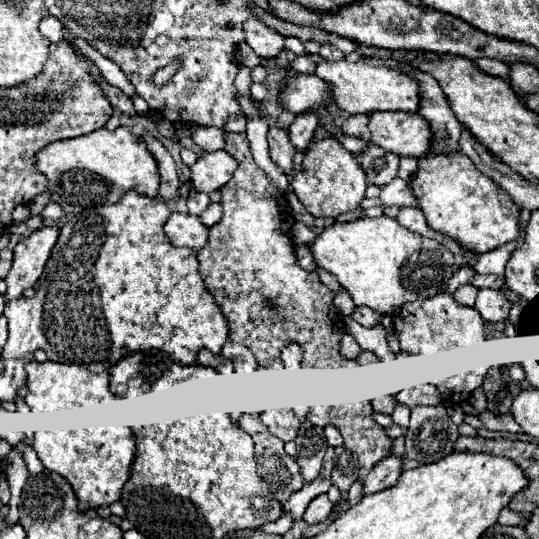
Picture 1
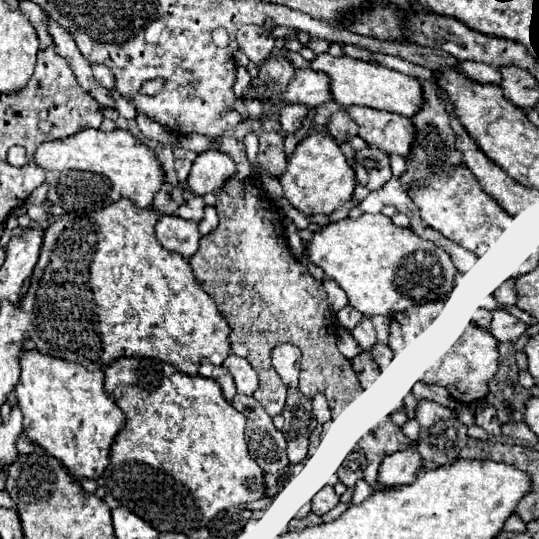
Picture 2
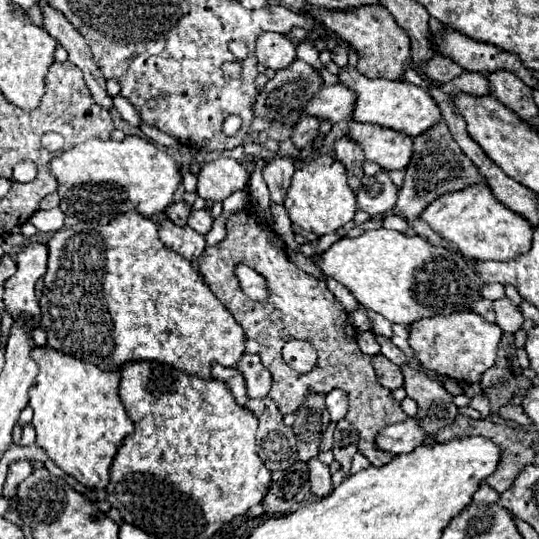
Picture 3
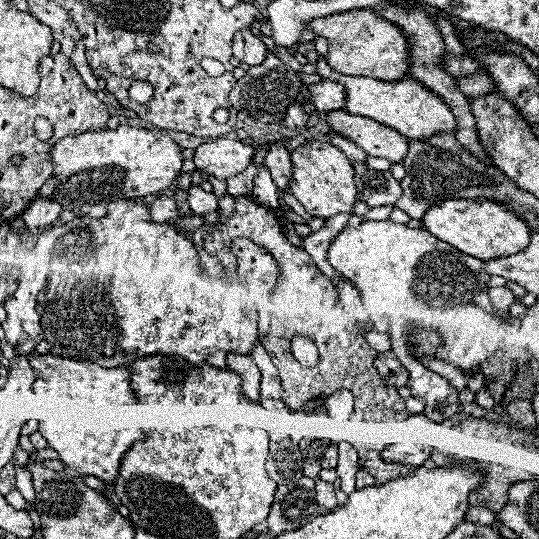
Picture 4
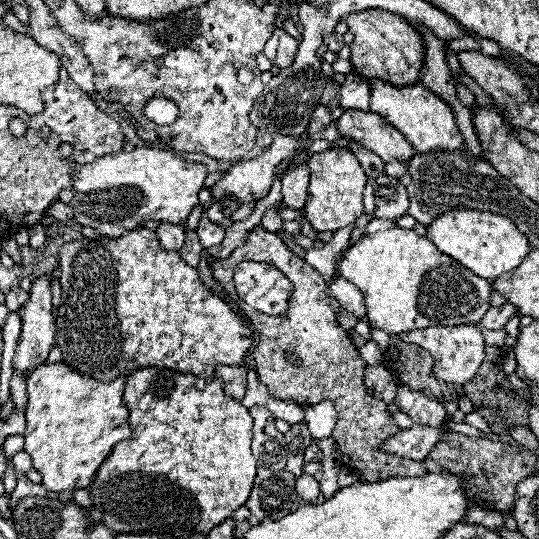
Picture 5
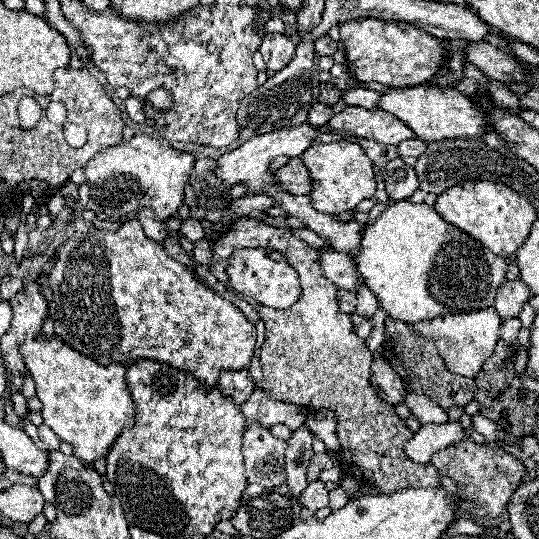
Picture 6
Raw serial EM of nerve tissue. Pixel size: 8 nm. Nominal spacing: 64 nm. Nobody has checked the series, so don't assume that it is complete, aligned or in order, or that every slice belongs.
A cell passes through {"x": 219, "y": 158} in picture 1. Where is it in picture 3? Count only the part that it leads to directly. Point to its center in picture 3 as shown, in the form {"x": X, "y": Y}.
{"x": 216, "y": 182}

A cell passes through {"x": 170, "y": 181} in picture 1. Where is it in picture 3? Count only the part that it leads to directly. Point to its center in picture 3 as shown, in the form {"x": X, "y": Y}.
{"x": 178, "y": 213}

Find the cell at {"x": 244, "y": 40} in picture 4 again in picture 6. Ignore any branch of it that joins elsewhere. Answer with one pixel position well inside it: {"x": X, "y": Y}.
{"x": 276, "y": 51}

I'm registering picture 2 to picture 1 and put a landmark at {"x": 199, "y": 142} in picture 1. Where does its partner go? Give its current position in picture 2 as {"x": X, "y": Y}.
{"x": 192, "y": 148}

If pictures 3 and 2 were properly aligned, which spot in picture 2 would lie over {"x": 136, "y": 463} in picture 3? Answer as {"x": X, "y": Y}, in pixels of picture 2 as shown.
{"x": 128, "y": 448}

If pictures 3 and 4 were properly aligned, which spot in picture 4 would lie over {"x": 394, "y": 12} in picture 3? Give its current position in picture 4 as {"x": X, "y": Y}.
{"x": 376, "y": 12}

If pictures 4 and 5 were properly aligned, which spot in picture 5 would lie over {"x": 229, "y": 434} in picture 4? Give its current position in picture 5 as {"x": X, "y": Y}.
{"x": 217, "y": 415}

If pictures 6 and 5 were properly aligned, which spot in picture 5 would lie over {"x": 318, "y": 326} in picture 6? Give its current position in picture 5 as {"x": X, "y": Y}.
{"x": 317, "y": 335}

